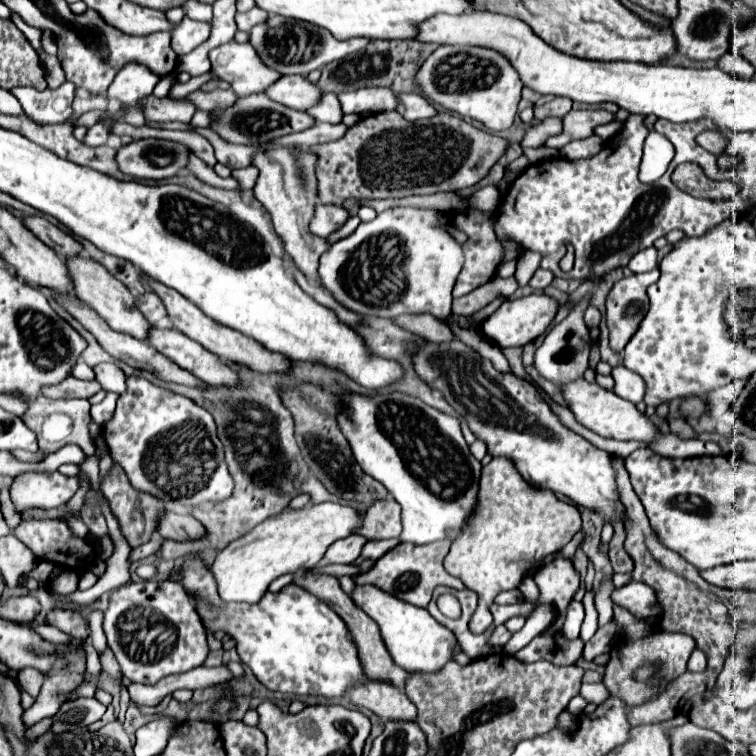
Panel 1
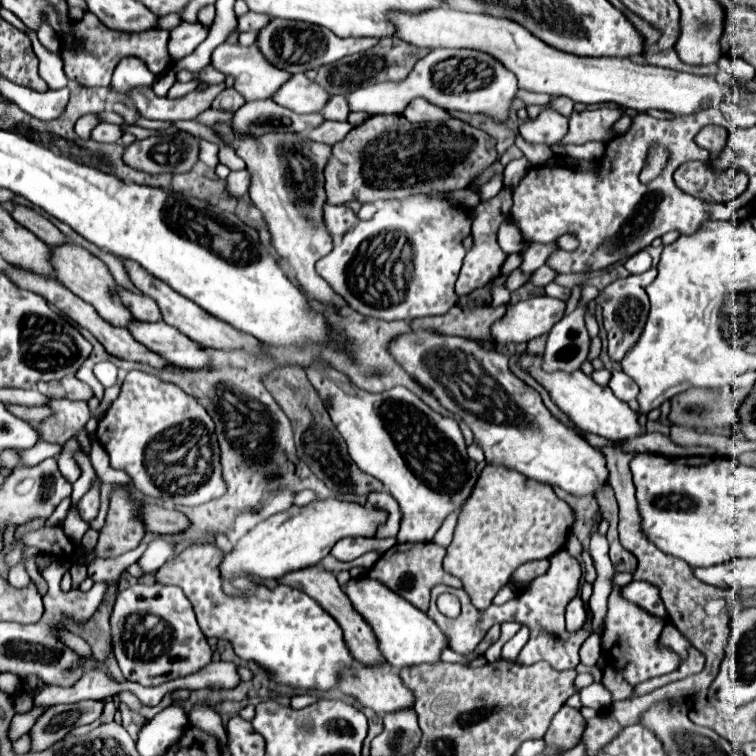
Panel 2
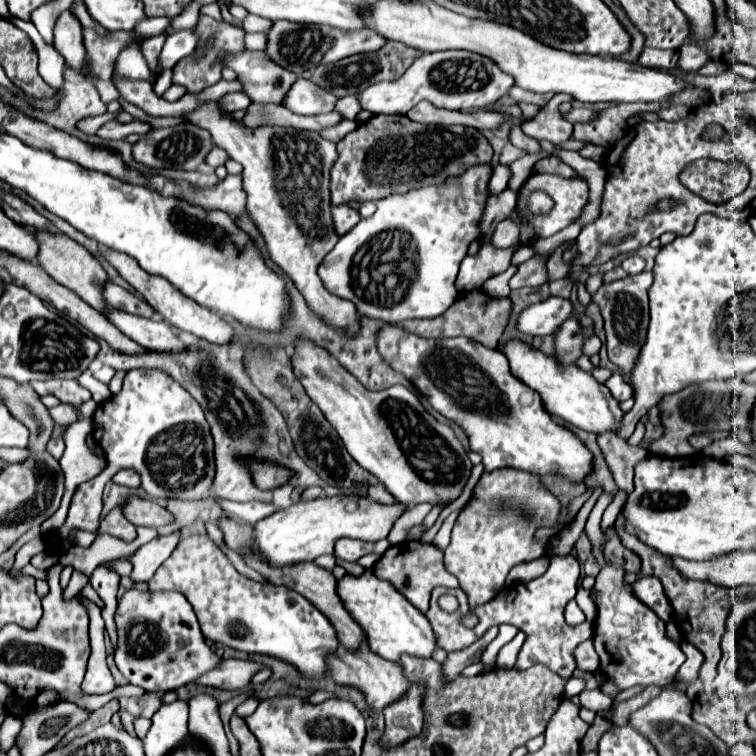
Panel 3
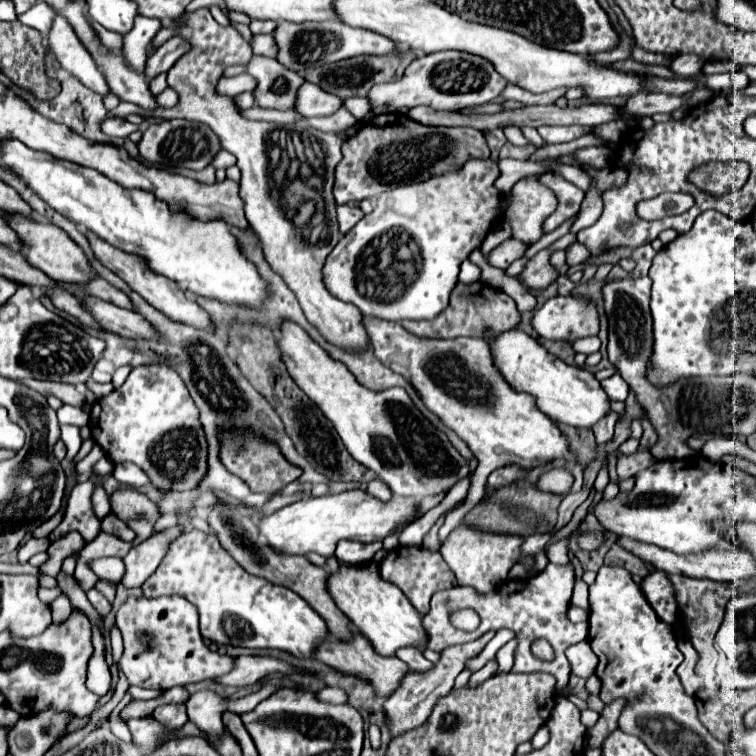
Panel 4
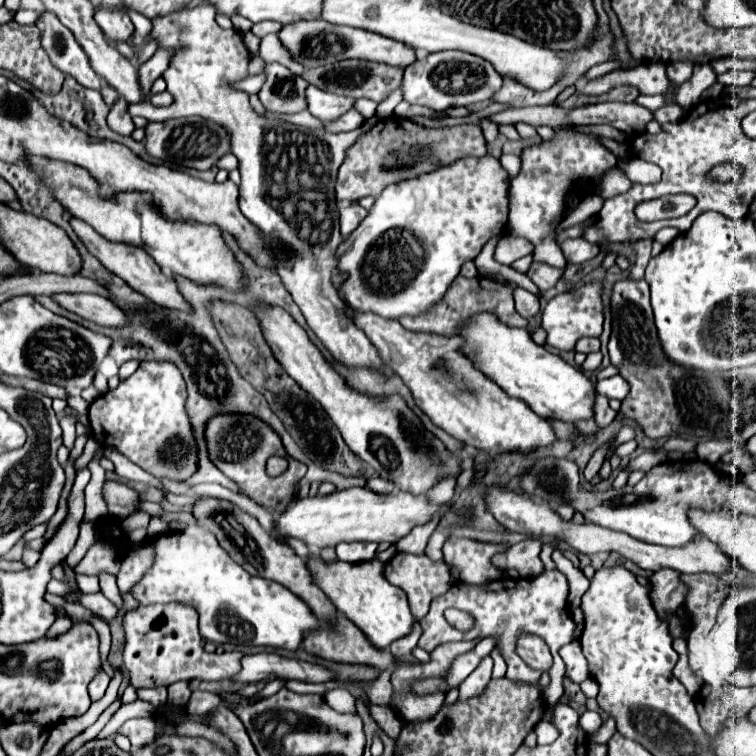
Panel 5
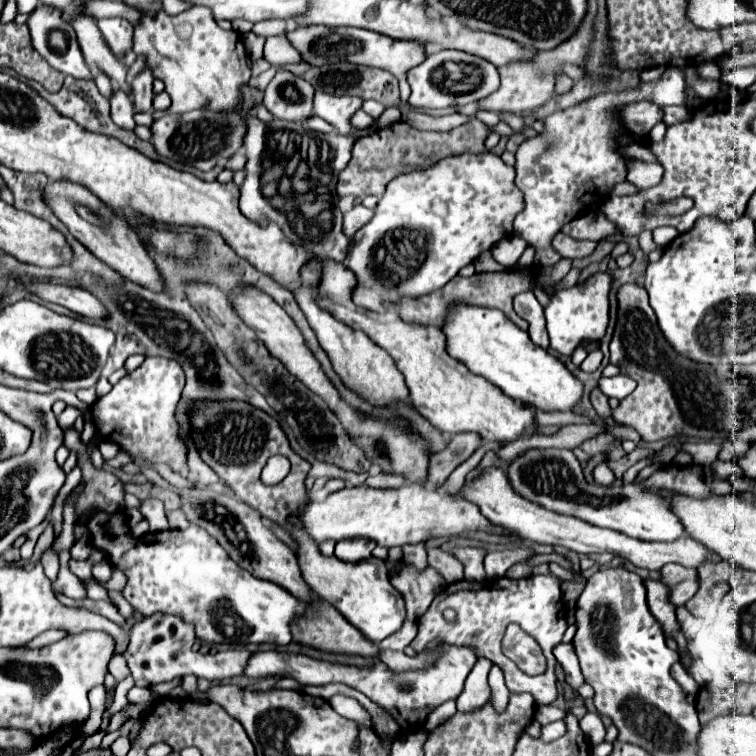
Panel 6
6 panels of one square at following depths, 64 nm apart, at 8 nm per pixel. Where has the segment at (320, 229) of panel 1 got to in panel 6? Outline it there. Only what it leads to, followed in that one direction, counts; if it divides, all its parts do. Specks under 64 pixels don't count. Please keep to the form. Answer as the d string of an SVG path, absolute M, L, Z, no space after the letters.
M356 204L352 210L344 214L344 234L352 238L358 232L358 228L362 228L364 224L368 224L368 220L372 220L372 216L374 216L374 210L362 204Z

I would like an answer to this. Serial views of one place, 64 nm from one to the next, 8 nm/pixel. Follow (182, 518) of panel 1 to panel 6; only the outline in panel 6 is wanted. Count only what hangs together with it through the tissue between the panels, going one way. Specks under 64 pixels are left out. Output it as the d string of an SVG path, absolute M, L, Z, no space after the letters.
M76 428L64 430L64 446L68 446L70 452L76 452L84 482L84 488L80 490L74 502L76 516L82 518L88 508L102 508L106 512L116 512L124 508L122 482L112 472L104 468L94 468L86 444L80 440L80 432Z

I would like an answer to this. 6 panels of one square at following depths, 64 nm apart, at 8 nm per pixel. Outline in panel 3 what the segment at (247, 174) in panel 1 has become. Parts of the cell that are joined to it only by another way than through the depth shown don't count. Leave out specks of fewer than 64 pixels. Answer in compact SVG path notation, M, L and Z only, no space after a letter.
M226 176L212 188L198 188L186 180L178 180L172 184L174 184L174 196L188 200L190 204L200 204L200 208L208 210L224 210L232 218L240 218L244 214L246 196L242 190L240 176Z

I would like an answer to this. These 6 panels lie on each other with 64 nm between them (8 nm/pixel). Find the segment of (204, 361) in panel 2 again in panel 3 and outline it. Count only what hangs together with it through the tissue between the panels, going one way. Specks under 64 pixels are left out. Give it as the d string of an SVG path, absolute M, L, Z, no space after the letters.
M108 308L104 316L110 324L120 328L120 332L124 332L130 340L138 342L144 348L160 352L182 352L186 348L186 344L180 340L174 328L164 320L132 316L118 308Z

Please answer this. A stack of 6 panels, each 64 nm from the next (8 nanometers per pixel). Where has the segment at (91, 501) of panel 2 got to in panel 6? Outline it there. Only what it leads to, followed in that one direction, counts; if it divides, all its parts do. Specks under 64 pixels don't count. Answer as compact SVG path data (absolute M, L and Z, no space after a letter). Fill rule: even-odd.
M160 356L146 358L140 368L126 374L104 398L96 400L94 404L96 432L100 434L102 440L112 440L120 444L120 448L132 454L140 466L148 466L150 462L164 462L176 472L182 472L182 470L186 472L186 446L178 438L178 424L174 418L176 406L182 398L182 388L184 388L184 370L176 360L160 358ZM84 536L80 542L74 544L74 548L71 548L71 558L75 560L88 560L90 558L90 550L92 550L92 546L88 542L88 536Z

